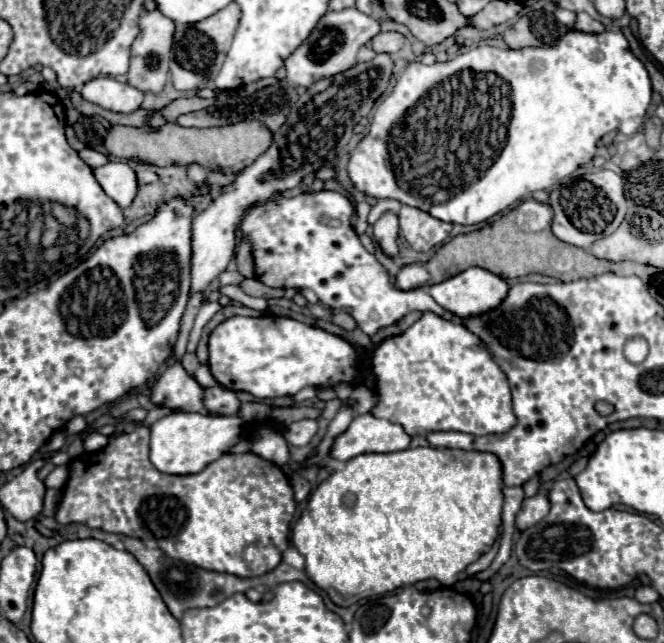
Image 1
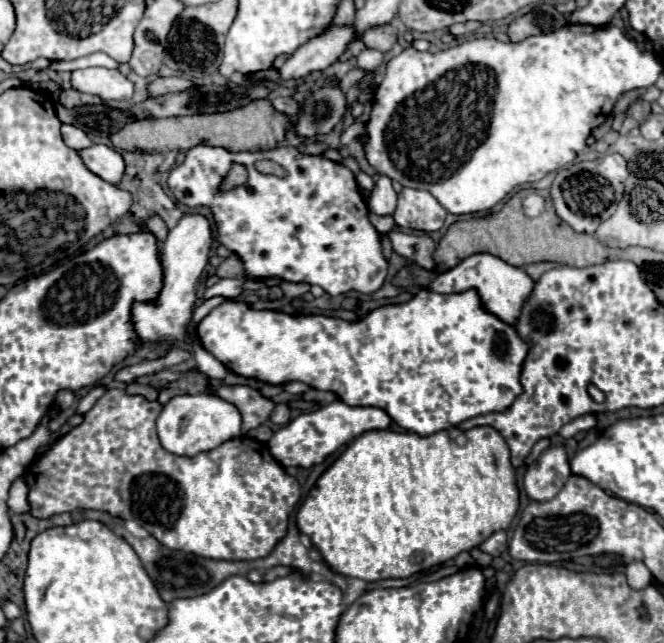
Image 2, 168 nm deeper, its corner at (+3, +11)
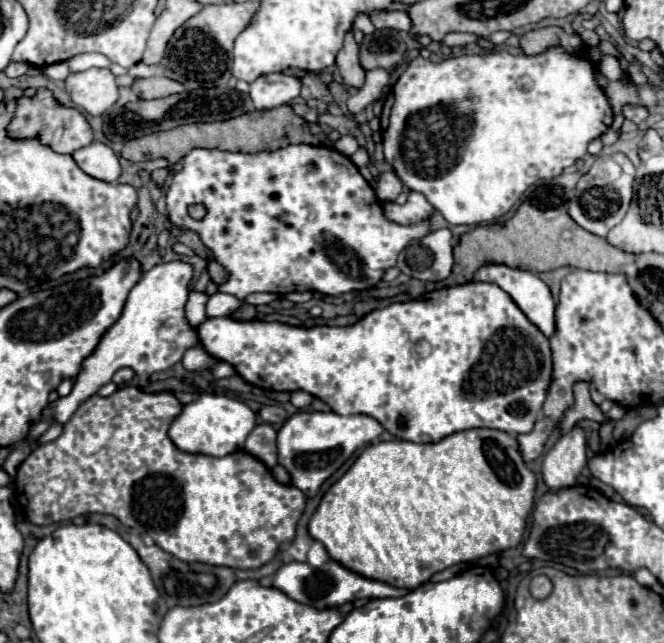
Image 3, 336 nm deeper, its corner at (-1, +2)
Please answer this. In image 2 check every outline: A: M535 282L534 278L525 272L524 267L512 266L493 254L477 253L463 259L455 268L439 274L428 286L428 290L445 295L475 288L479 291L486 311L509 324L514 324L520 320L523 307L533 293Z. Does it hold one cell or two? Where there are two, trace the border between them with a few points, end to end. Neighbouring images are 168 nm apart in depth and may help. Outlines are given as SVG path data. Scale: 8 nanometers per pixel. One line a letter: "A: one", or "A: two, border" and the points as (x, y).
A: one

